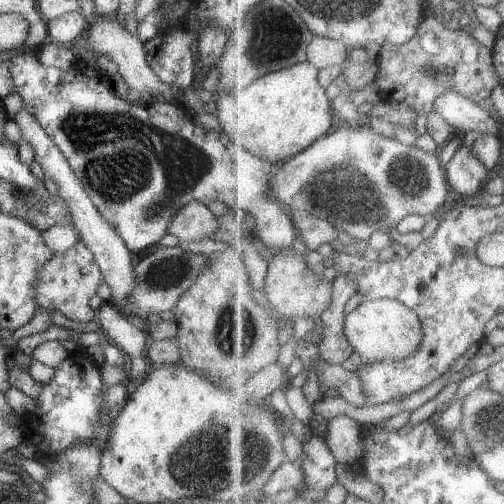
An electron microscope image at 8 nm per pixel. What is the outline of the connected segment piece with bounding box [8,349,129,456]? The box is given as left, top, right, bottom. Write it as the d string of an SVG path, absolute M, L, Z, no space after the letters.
M75 350L55 368L48 383L38 382L28 373L13 365L8 369L8 382L11 387L23 392L36 405L40 426L37 434L28 437L33 445L51 456L82 443L96 443L99 453L105 449L109 432L114 428L116 415L122 410L129 395L126 384L118 383L106 387L101 379L98 359L84 350Z

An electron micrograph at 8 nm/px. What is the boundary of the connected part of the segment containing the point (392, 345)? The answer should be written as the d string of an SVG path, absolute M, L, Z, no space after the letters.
M368 299L347 315L347 335L362 360L368 363L409 359L425 341L425 326L417 310L398 299Z

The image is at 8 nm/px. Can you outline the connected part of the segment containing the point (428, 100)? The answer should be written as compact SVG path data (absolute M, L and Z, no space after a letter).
M427 17L421 24L421 32L406 45L383 46L378 66L383 98L410 104L422 119L436 112L438 99L450 91L479 103L484 98L492 97L496 88L503 83L497 69L494 47L484 46L465 24L450 28L446 19L435 17Z

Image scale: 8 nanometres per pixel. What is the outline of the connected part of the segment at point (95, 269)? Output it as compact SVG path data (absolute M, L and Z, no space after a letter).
M80 238L72 248L52 253L49 261L41 266L37 278L35 303L38 309L50 314L60 312L72 322L88 324L88 322L96 320L96 310L93 310L88 302L104 280L92 252Z

